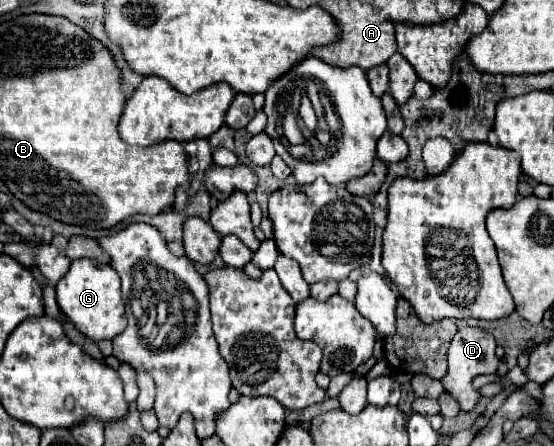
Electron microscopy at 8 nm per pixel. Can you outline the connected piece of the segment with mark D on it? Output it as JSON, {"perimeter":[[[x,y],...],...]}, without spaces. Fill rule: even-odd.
{"perimeter":[[[464,327],[460,329],[452,343],[450,343],[450,349],[448,349],[448,373],[442,377],[442,383],[444,383],[444,389],[448,393],[452,393],[458,401],[460,401],[460,407],[464,411],[472,411],[478,403],[478,397],[480,393],[472,389],[472,379],[476,375],[488,375],[488,373],[496,373],[496,367],[500,363],[500,359],[496,357],[494,353],[496,349],[496,341],[494,337],[480,329],[480,327]]]}

